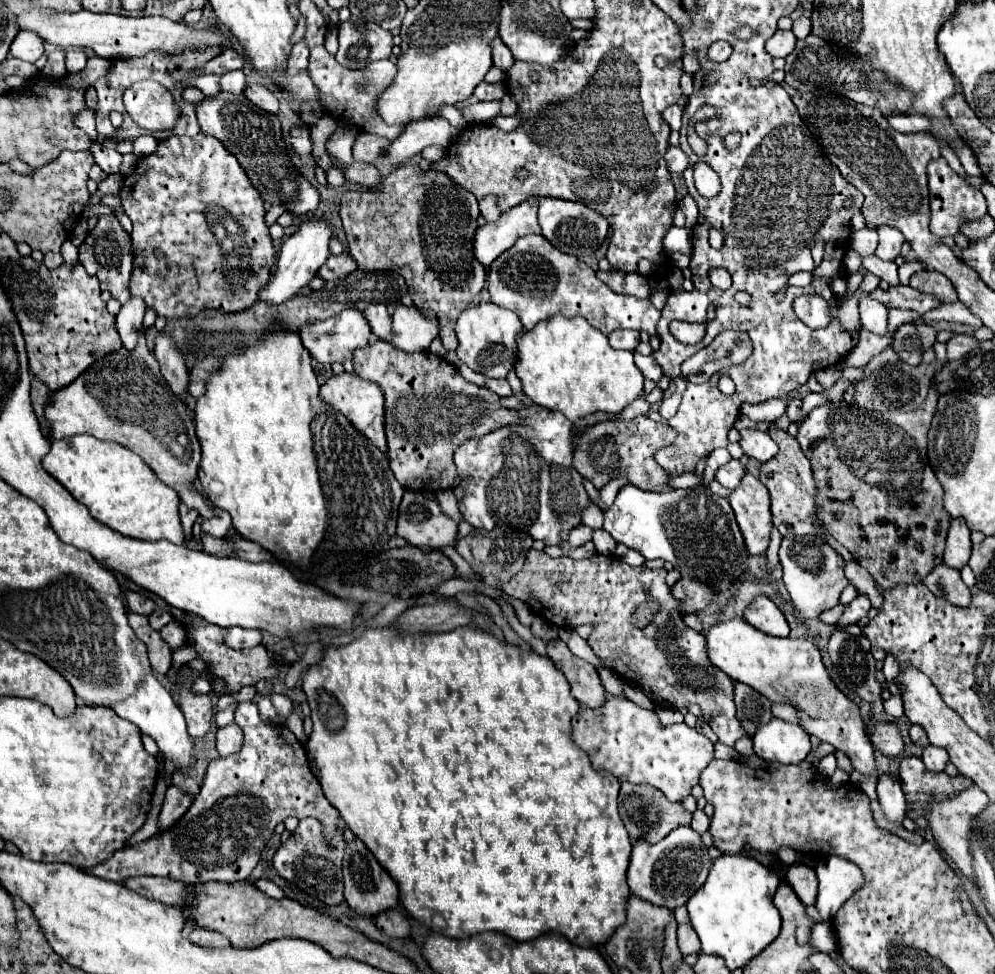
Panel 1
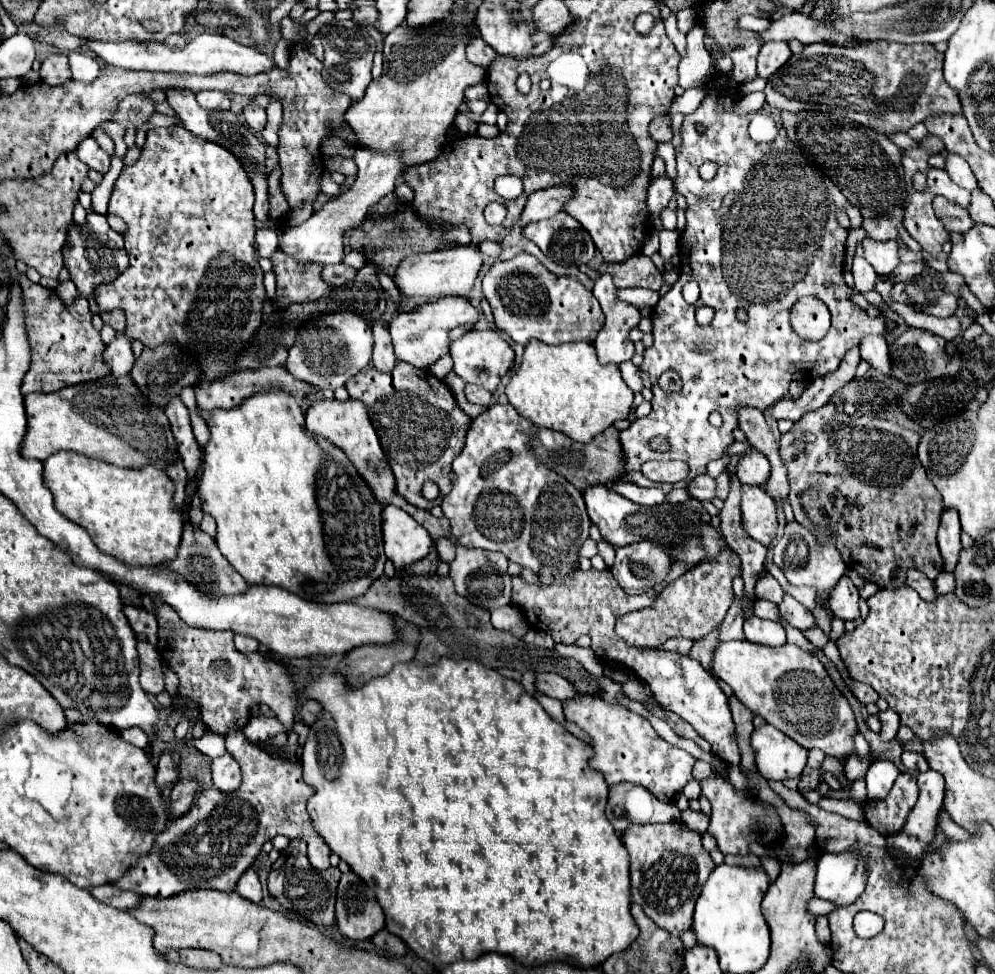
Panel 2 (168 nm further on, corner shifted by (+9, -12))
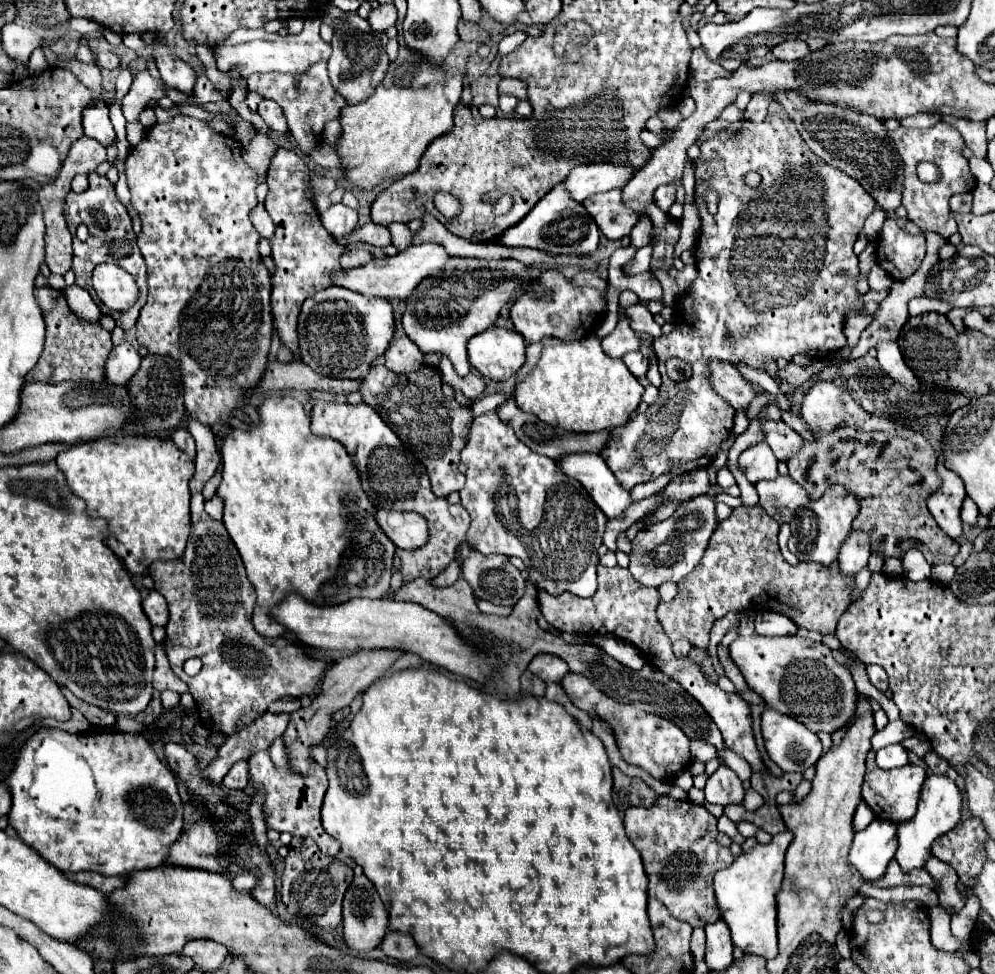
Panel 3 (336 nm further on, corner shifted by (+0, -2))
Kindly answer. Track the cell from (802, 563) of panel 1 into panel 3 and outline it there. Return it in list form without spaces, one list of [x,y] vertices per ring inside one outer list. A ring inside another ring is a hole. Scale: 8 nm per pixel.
[[[841,486],[829,488],[819,500],[809,502],[805,508],[799,508],[789,522],[791,526],[791,538],[789,538],[789,550],[801,560],[801,562],[817,562],[821,566],[831,566],[837,562],[841,544],[847,540],[851,532],[851,522],[855,520],[859,512],[857,498],[847,492]]]

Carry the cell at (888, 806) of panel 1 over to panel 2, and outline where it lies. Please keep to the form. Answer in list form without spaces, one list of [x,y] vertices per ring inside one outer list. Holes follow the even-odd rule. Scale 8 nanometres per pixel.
[[[874,760],[866,772],[868,800],[882,800],[890,792],[898,774],[900,770],[890,760]]]

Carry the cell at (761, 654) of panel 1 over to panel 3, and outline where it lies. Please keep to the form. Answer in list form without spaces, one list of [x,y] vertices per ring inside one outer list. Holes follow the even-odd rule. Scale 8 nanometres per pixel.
[[[753,634],[733,640],[729,654],[749,688],[757,692],[769,708],[795,718],[815,734],[833,734],[845,728],[857,712],[857,690],[851,672],[835,662],[831,650],[821,642],[813,644],[813,640],[799,636],[767,638]]]

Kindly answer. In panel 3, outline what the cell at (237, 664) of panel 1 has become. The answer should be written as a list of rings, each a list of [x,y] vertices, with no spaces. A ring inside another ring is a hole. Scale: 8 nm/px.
[[[191,414],[185,416],[183,424],[197,444],[195,476],[189,482],[191,536],[181,560],[153,562],[149,566],[149,576],[155,582],[155,590],[161,592],[169,604],[163,648],[173,672],[189,686],[199,706],[201,722],[211,732],[231,736],[257,720],[271,702],[283,696],[313,696],[323,676],[325,662],[311,660],[301,646],[287,638],[263,638],[253,630],[251,612],[255,608],[255,588],[245,574],[243,560],[223,522],[209,518],[203,510],[205,500],[201,490],[221,462],[215,436],[209,426],[201,424]],[[189,658],[201,658],[203,662],[197,676],[187,676],[183,672],[183,662]]]

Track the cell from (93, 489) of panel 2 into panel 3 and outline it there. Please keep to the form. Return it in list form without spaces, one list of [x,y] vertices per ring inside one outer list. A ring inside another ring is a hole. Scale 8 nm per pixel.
[[[119,434],[113,438],[71,446],[55,458],[59,470],[65,474],[67,486],[77,498],[85,500],[87,514],[107,520],[105,544],[127,566],[131,574],[143,574],[155,560],[175,560],[183,556],[187,538],[191,534],[189,522],[189,480],[195,464],[171,440],[145,438],[133,434]]]

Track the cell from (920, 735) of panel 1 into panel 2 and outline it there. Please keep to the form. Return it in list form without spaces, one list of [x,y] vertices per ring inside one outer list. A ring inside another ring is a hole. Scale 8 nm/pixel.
[[[904,752],[902,754],[902,764],[910,772],[926,772],[928,770],[926,758],[922,754],[916,754],[916,752]]]

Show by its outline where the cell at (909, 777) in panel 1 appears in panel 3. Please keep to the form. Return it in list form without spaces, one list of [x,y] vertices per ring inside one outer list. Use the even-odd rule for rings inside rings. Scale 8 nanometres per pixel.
[[[871,750],[867,754],[867,774],[865,774],[865,784],[863,784],[863,800],[867,806],[873,810],[875,818],[889,820],[889,822],[905,822],[917,812],[917,802],[919,802],[919,792],[925,782],[925,768],[917,764],[907,764],[903,768],[895,770],[881,770],[875,764],[875,752]]]

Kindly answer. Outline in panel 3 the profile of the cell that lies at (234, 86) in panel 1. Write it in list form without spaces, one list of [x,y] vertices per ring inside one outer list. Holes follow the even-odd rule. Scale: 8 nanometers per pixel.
[[[199,76],[195,90],[193,90],[193,100],[197,104],[207,104],[207,102],[223,102],[223,94],[211,84],[211,80],[207,76]]]

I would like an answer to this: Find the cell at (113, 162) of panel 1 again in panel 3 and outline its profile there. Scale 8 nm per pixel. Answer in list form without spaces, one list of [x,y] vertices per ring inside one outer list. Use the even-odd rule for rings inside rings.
[[[97,102],[83,112],[83,130],[85,136],[95,138],[103,146],[111,146],[115,142],[115,130],[109,120],[109,108],[105,102]]]

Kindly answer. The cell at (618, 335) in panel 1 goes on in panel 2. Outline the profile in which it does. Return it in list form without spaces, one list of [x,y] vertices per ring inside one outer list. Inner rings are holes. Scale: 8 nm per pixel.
[[[604,274],[594,284],[594,296],[598,298],[604,314],[606,324],[598,332],[594,340],[594,348],[598,352],[598,360],[602,364],[620,364],[632,360],[634,356],[634,342],[630,340],[630,330],[638,326],[640,312],[632,304],[622,302],[616,296],[616,286],[610,274]]]

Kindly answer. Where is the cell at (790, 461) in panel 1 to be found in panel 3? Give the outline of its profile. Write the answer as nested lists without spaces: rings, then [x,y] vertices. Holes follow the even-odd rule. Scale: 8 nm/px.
[[[713,362],[711,380],[717,394],[723,396],[735,410],[749,410],[751,400],[757,396],[753,384],[747,378],[743,378],[741,372],[731,364]]]

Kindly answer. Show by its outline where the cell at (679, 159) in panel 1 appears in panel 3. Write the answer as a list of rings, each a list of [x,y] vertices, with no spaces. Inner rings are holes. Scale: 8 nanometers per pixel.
[[[663,184],[661,188],[657,188],[657,192],[655,192],[655,204],[663,212],[667,212],[673,202],[675,202],[675,184]]]

